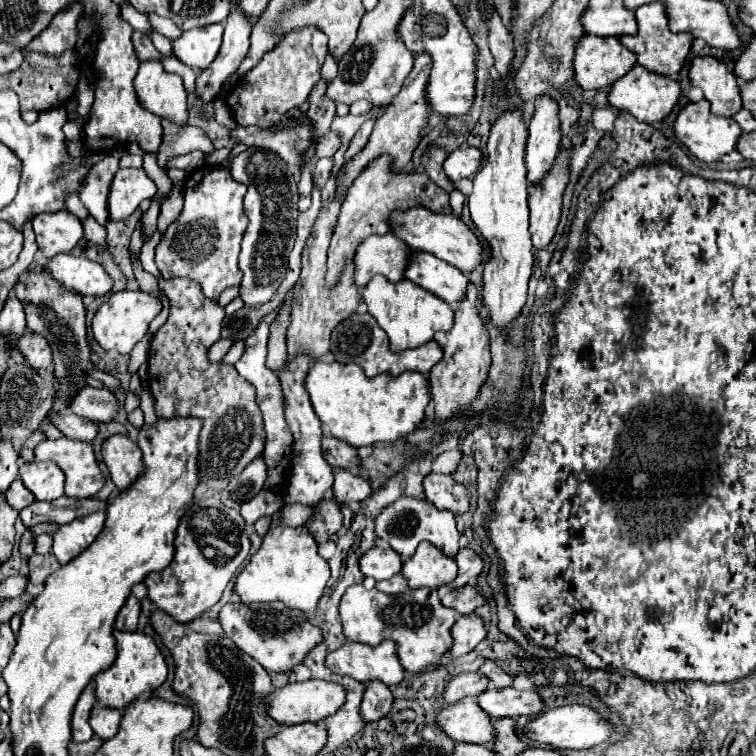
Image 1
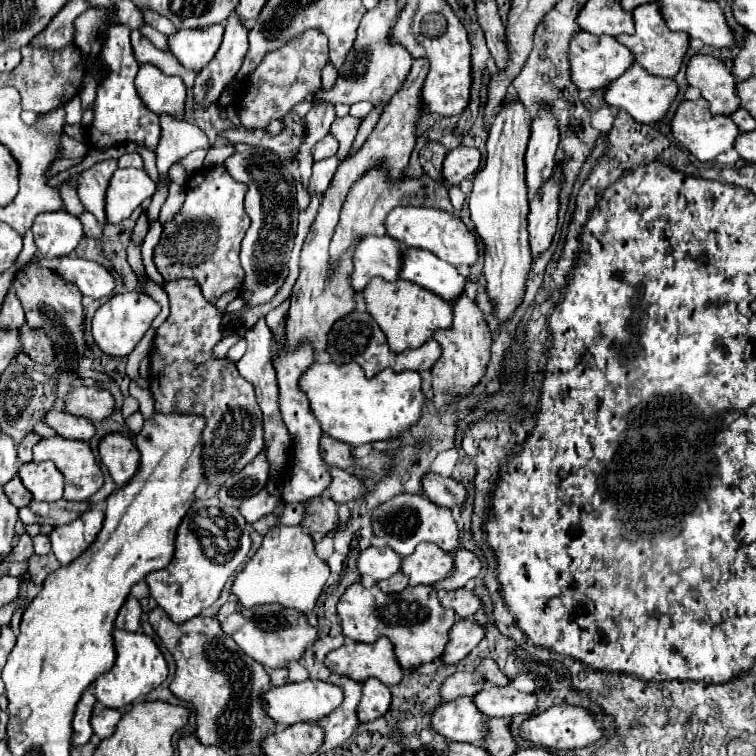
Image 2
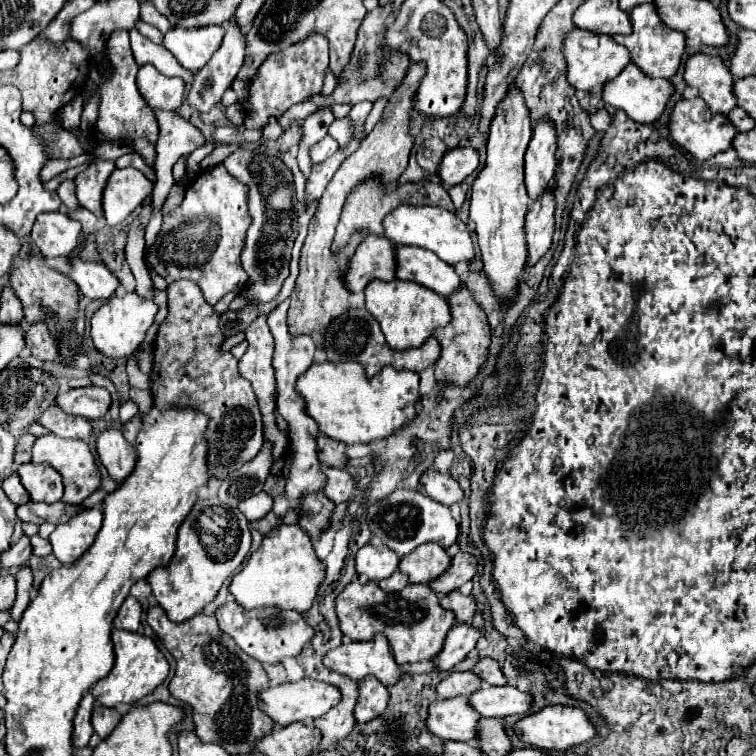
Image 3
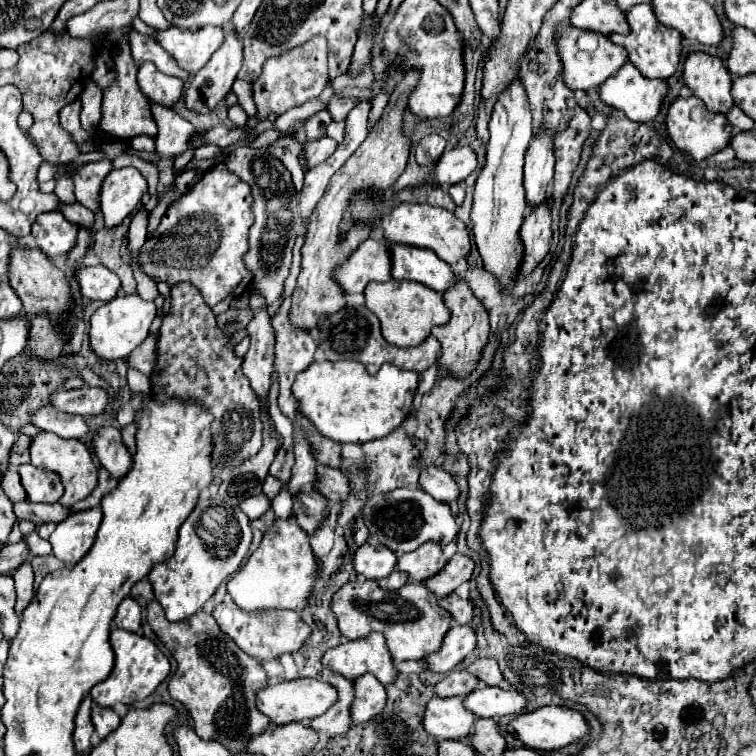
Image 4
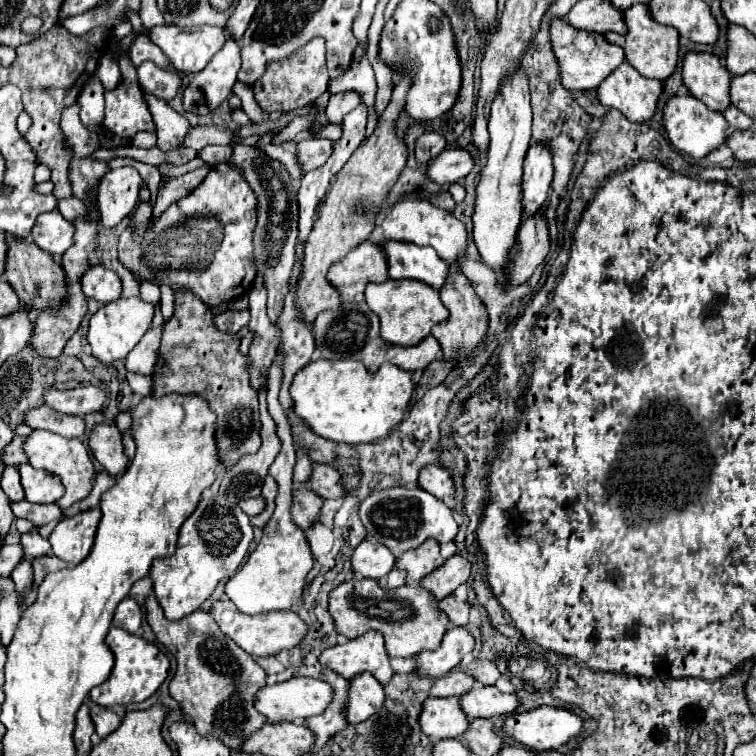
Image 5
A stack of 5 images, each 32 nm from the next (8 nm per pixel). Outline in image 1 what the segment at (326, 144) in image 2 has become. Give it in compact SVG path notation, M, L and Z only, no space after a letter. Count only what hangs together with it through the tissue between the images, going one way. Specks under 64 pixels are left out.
M328 132L326 136L322 136L320 140L318 140L318 144L316 144L316 160L320 160L320 158L324 158L324 156L334 156L336 154L336 150L340 148L340 140L338 140L338 134L336 132Z

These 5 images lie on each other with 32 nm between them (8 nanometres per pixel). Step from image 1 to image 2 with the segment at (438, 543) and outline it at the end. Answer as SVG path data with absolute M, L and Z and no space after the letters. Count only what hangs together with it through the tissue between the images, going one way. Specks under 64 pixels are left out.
M402 492L392 500L386 500L384 504L372 508L372 530L374 536L382 538L400 558L412 554L420 542L434 542L446 552L458 546L458 526L452 518L452 512L448 508L432 504L432 500L428 500L424 494Z

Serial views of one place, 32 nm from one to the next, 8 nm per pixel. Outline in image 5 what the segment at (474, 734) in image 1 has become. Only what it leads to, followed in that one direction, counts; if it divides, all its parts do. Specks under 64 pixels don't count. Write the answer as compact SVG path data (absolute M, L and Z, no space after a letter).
M432 698L424 700L422 712L418 716L422 732L432 740L458 738L470 724L468 716L462 712L458 698Z

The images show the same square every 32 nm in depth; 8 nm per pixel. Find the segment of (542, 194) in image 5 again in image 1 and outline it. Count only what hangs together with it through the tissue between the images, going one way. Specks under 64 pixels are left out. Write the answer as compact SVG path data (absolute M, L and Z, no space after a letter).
M540 96L534 116L530 120L530 136L526 144L526 168L528 182L536 186L550 172L560 146L560 120L556 102L550 96Z

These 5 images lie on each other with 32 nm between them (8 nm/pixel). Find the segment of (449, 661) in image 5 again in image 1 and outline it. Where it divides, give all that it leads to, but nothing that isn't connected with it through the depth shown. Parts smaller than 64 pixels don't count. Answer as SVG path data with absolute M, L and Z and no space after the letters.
M460 616L452 626L452 648L450 660L458 660L460 656L472 652L486 638L484 622L478 616Z

